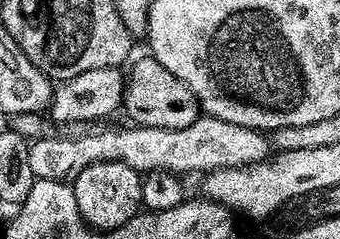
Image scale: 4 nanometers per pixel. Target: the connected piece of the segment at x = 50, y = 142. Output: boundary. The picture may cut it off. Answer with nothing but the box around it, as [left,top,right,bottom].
[28,115,272,182]

